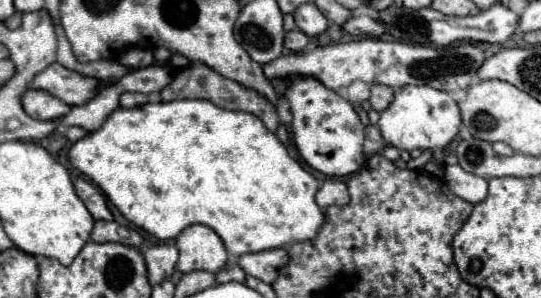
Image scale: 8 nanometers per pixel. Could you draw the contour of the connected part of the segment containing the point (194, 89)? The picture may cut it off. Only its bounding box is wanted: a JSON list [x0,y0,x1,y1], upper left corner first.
[161,63,279,131]

